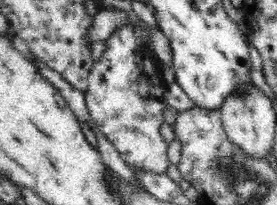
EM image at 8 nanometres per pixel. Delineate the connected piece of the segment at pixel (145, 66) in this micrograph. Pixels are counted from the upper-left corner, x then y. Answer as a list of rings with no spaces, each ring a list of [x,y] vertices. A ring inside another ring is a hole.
[[[132,24],[120,27],[105,42],[106,50],[95,62],[88,77],[87,91],[84,93],[92,123],[113,144],[121,159],[134,170],[165,174],[169,167],[167,157],[172,145],[167,144],[159,131],[163,125],[163,111],[167,109],[167,99],[165,95],[161,95],[161,83],[153,83],[155,79],[151,79],[155,67],[151,59],[145,59]]]

